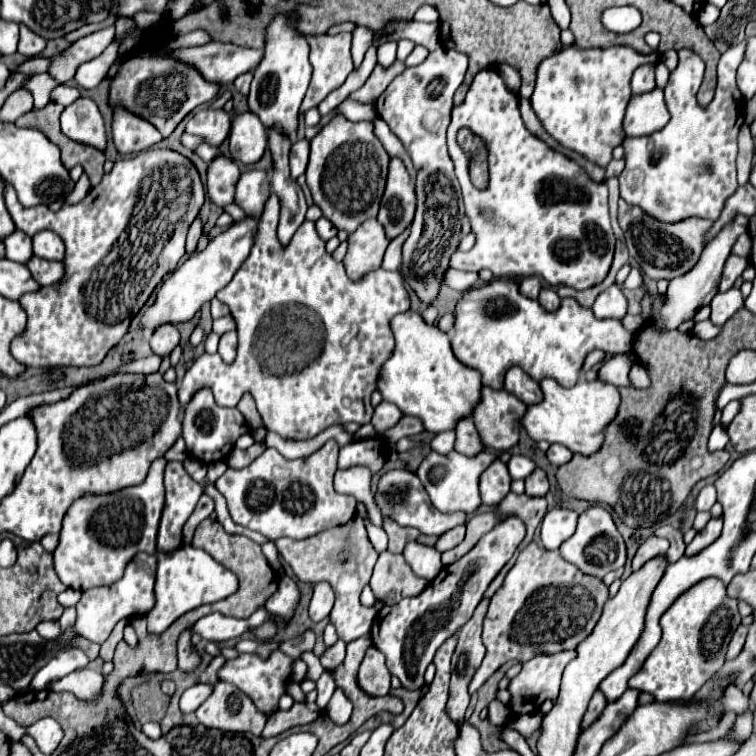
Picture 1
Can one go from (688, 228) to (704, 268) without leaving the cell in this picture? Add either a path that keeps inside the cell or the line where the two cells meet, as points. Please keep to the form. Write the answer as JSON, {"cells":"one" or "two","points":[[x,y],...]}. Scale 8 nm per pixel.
{"cells":"two","points":[[669,280],[690,271],[690,268],[700,259],[704,246]]}

